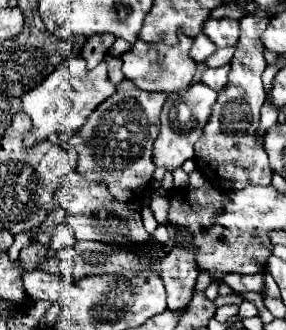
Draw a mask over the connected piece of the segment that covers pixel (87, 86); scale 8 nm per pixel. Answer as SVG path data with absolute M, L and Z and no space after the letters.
M60 64L38 88L32 88L32 92L24 92L22 96L22 112L32 118L32 128L24 136L26 146L34 146L48 138L52 132L68 132L74 134L80 130L80 126L86 122L86 118L94 112L94 108L104 102L108 96L116 92L116 86L108 80L106 66L98 66L96 70L76 68L68 64Z

